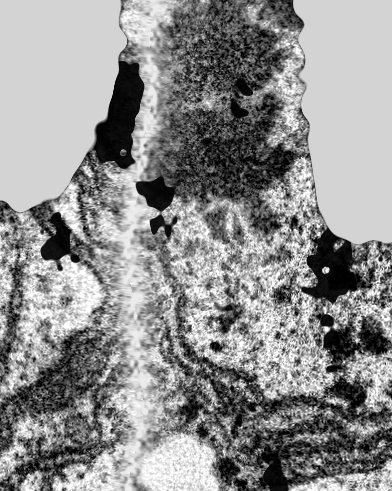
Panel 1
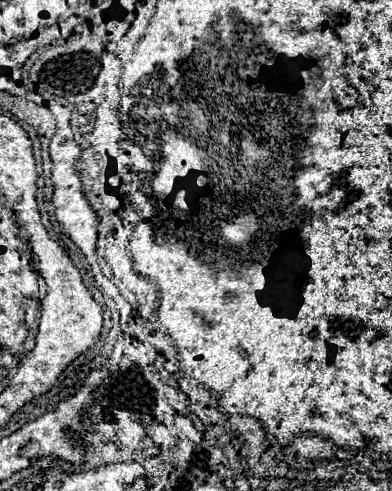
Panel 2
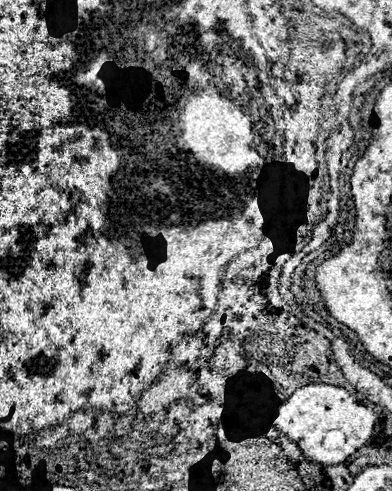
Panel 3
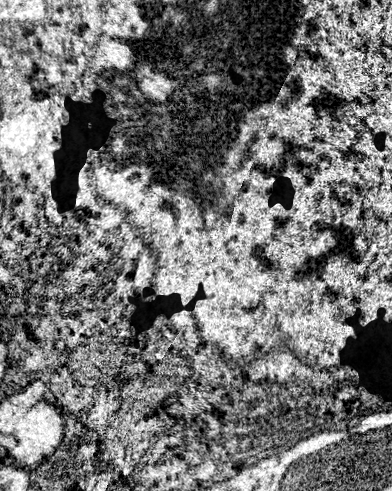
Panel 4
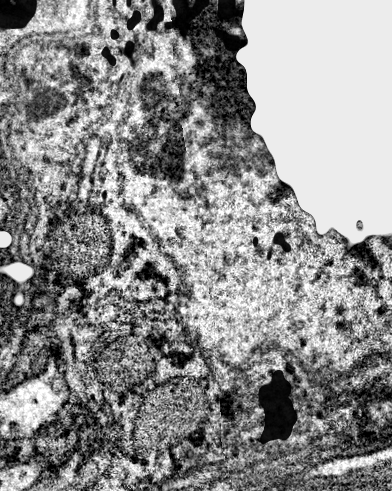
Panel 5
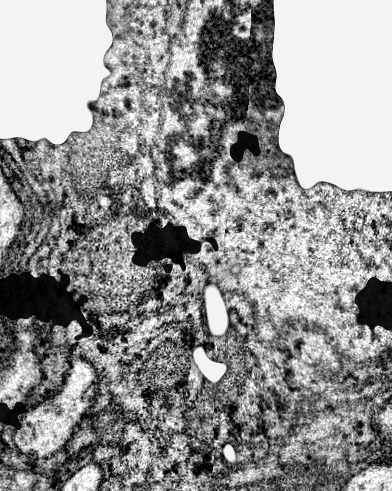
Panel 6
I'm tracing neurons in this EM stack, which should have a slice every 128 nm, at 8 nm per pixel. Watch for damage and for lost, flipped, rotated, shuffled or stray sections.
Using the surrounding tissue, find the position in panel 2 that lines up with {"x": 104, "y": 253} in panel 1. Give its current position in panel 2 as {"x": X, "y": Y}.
{"x": 111, "y": 283}

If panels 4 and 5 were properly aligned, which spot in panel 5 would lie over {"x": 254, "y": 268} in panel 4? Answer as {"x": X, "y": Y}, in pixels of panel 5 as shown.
{"x": 263, "y": 285}

